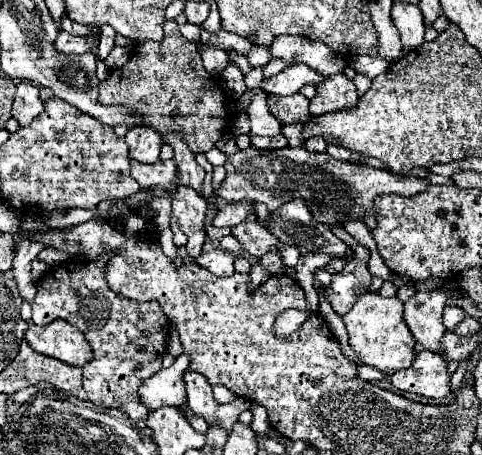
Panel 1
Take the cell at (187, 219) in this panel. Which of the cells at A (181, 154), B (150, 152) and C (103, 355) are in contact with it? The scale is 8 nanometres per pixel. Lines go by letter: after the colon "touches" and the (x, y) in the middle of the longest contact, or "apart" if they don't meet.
A: touches (191, 187)
B: apart
C: apart

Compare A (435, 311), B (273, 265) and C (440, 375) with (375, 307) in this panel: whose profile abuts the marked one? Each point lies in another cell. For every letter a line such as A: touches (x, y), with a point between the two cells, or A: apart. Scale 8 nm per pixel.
A: touches (408, 326)
B: apart
C: touches (407, 367)

